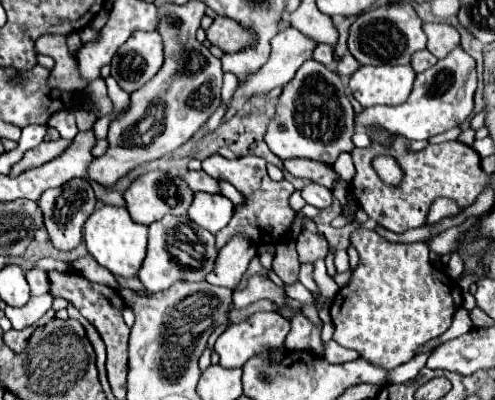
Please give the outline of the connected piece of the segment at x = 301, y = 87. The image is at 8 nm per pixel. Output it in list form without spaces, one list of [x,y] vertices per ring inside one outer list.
[[[316,60],[304,62],[286,84],[276,104],[276,114],[266,132],[268,148],[280,158],[308,158],[334,164],[342,152],[350,152],[354,136],[354,110],[340,76]]]

